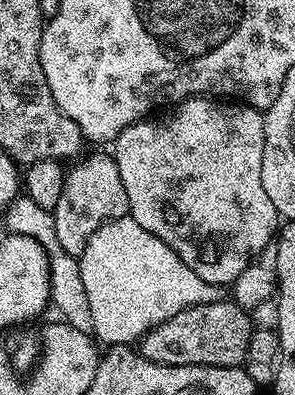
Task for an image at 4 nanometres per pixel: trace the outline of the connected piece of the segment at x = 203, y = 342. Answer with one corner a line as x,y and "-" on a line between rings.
232,299
196,305
179,315
171,315
139,342
139,352
151,363
160,365
214,365
224,369
244,366
247,343
254,331
252,316

